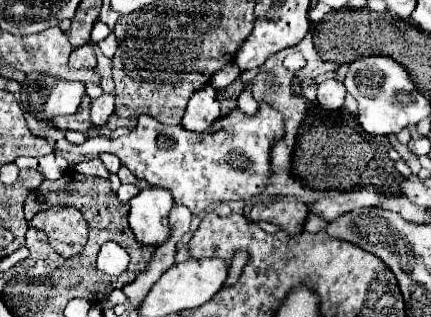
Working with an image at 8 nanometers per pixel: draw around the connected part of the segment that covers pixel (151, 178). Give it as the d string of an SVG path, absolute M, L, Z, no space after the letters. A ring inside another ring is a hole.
M259 104L253 116L247 116L237 106L231 114L217 118L205 132L187 132L183 126L165 126L157 122L149 114L141 114L137 118L137 126L115 140L99 136L87 138L83 144L71 144L57 126L47 120L39 122L43 132L43 140L49 142L59 152L69 152L77 156L97 156L103 152L117 154L119 160L141 180L149 184L161 184L171 190L177 204L187 206L193 214L201 214L209 210L213 204L221 202L235 202L235 200L249 200L259 196L265 186L269 184L273 172L269 168L269 156L277 140L285 136L285 122L283 114L269 106ZM157 134L167 134L175 138L175 146L169 150L157 148Z

